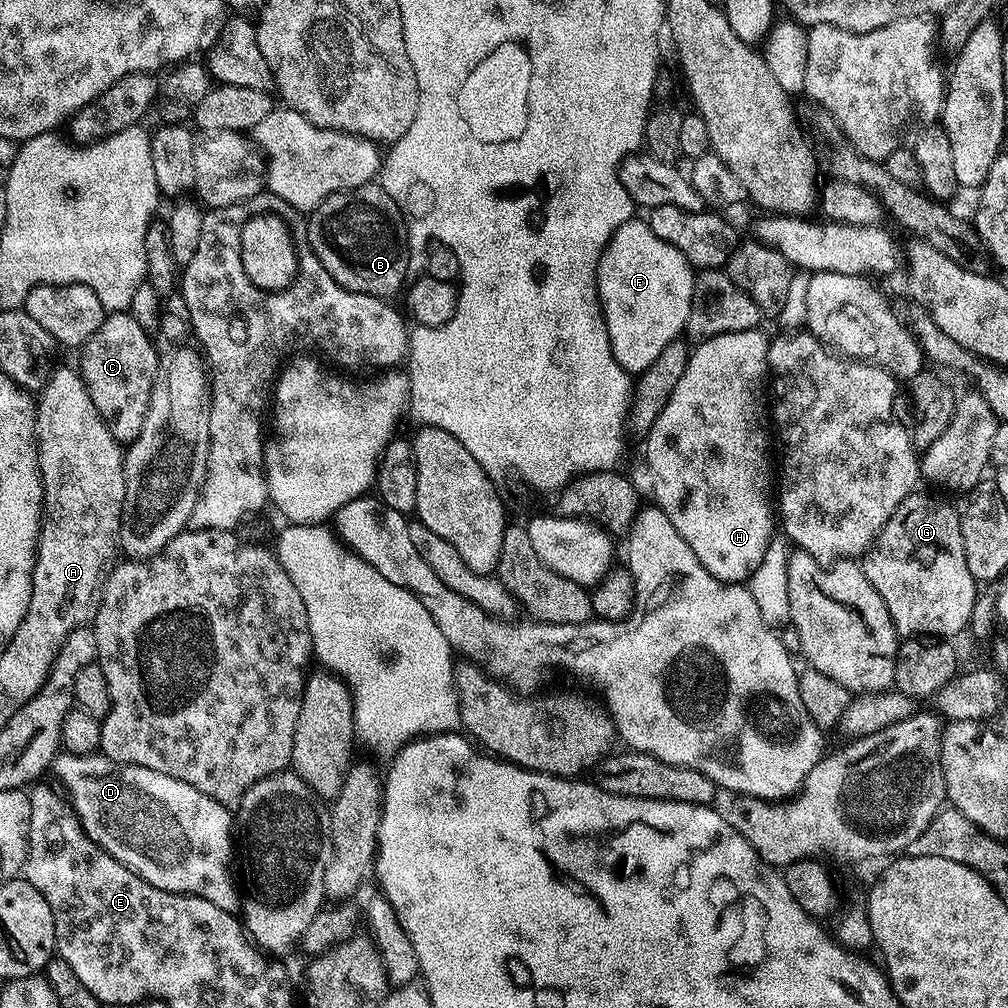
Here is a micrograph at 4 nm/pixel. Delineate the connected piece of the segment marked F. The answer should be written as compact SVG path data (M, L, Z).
M630 219L621 228L617 228L600 256L596 289L610 334L612 353L627 372L639 374L646 371L650 362L654 362L654 358L658 358L658 354L662 354L662 350L685 331L695 285L694 269L687 258L674 246L670 246L670 242L662 242L662 238L658 238L658 234L654 234L654 230L650 230L643 219Z

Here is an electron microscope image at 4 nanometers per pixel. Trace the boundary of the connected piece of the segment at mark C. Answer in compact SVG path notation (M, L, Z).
M131 311L105 315L102 326L82 345L78 371L86 390L106 422L110 434L127 446L138 438L158 370L158 348L152 345L149 329L138 326Z

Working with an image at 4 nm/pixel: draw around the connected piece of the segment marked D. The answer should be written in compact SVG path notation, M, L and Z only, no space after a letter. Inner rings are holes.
M60 754L54 761L55 770L57 778L64 783L63 791L76 811L84 833L130 871L162 890L200 896L215 908L230 913L241 907L241 897L236 897L233 869L232 872L228 869L234 864L234 816L229 809L178 778L158 774L137 764L114 764L103 754Z

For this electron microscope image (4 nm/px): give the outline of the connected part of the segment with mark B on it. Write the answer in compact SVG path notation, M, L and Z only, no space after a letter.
M379 183L330 194L312 209L307 220L306 242L334 282L351 292L381 298L392 298L400 287L405 287L409 279L408 224L394 198Z

